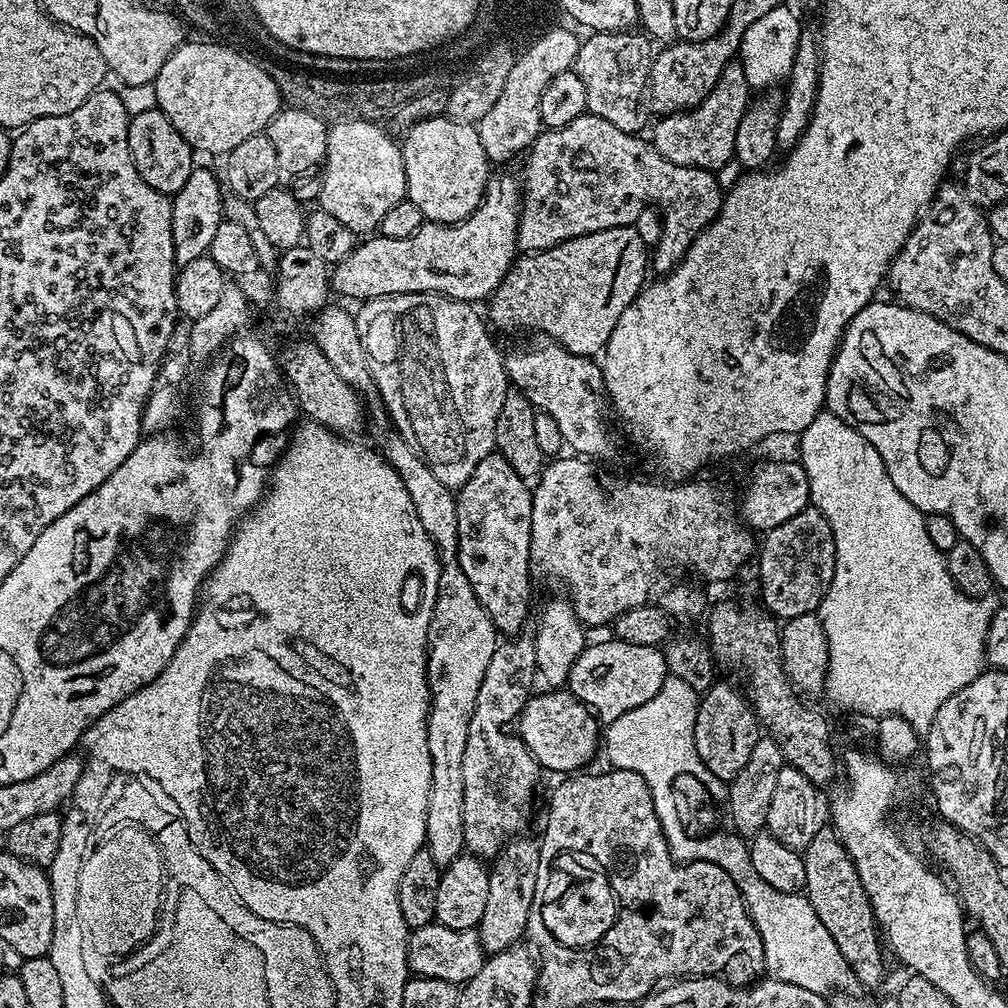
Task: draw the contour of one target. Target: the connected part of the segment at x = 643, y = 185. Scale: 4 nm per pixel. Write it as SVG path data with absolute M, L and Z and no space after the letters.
M649 142L646 146L646 174L642 172L642 182L640 182L638 178L630 178L630 182L624 182L624 184L630 184L630 192L632 192L632 190L634 190L634 192L632 192L632 194L628 194L628 190L626 190L626 194L622 194L622 196L638 196L638 198L634 198L634 202L646 202L649 206L655 206L663 219L664 229L660 235L660 241L654 245L654 251L650 256L651 267L655 269L655 271L657 268L657 273L667 274L671 272L672 269L675 268L677 264L679 264L686 252L690 250L690 246L696 241L696 236L699 235L703 228L708 225L708 223L716 219L716 215L720 212L720 208L724 204L725 197L725 193L722 191L722 188L720 192L720 184L718 181L716 181L716 176L717 173L715 171L709 170L707 168L691 168L690 166L682 166L681 164L676 163L675 160L668 160L666 157L664 157L662 152L659 152L655 146L655 143Z

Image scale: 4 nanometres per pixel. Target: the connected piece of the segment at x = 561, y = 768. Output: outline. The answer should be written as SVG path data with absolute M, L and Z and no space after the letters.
M544 690L544 693L533 694L528 697L524 707L520 709L518 717L518 735L520 741L530 750L530 754L536 759L541 769L559 774L579 773L592 760L592 755L597 755L602 744L602 728L591 708L567 690Z

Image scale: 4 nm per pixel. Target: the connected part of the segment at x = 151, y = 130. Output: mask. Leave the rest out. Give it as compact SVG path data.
M159 106L151 107L142 109L137 116L135 113L129 119L128 145L132 161L142 182L146 182L146 186L154 186L154 190L171 198L178 190L182 190L182 186L186 186L186 178L190 178L194 167L194 161L192 161L194 149L185 142L182 134L178 134L174 122L166 118L166 114Z

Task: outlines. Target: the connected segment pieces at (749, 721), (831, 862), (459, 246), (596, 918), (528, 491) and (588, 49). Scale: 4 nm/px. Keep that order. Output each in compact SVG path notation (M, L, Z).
M716 682L699 697L694 722L694 742L698 758L719 780L731 782L750 761L755 743L762 737L762 725L756 719L756 712L748 703L747 696L739 687Z
M821 826L802 855L806 866L806 895L813 904L820 923L838 944L843 958L852 967L862 988L870 990L878 987L884 980L885 949L882 947L876 916L872 912L872 903L846 846L831 827Z
M508 172L502 173L501 176L493 175L484 191L483 202L465 220L456 224L425 222L415 235L408 238L392 239L376 234L373 240L361 239L352 253L331 269L331 291L353 296L356 302L411 292L438 292L455 300L487 301L493 290L502 282L502 278L506 278L512 261L518 255L516 231L520 225L521 199L522 184L517 177L515 180Z
M565 854L555 863L547 889L538 896L538 920L562 946L591 948L615 924L618 915L617 898L599 867L583 864L575 855Z
M498 454L482 458L478 466L474 466L474 474L470 474L467 482L456 492L456 509L458 510L458 562L470 578L470 586L474 586L474 594L478 594L478 602L490 614L490 622L494 622L497 633L511 638L521 631L520 628L528 620L528 607L532 604L532 580L530 571L530 514L532 513L532 488L529 481L519 476Z
M636 30L592 32L588 37L589 40L581 43L574 65L578 78L582 78L582 86L586 86L588 112L598 118L606 118L610 126L618 126L618 130L623 132L643 133L649 116L646 97L650 92L648 79L654 55L649 37Z

